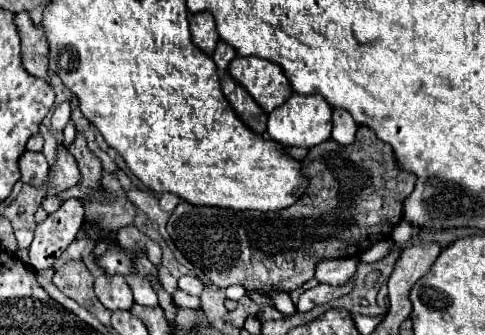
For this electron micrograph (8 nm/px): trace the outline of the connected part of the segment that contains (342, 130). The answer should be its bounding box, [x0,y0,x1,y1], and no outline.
[332,108,356,144]

